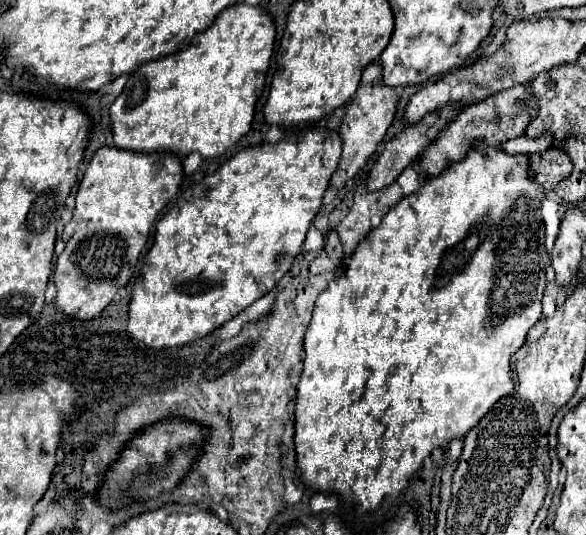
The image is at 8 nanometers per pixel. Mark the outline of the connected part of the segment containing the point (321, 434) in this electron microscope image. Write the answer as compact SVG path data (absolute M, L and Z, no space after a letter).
M478 143L474 147L468 149L466 157L462 161L456 161L456 163L450 163L440 175L436 177L426 177L424 183L420 185L420 189L416 193L410 193L406 195L394 209L390 209L390 213L380 221L378 227L374 227L366 239L362 239L356 247L356 251L352 253L352 257L346 261L344 267L338 269L336 277L328 283L328 287L324 289L324 293L316 299L316 307L314 307L314 315L312 315L312 321L310 321L310 327L306 331L306 337L304 337L304 369L302 369L302 377L300 377L300 383L298 383L298 397L296 397L296 435L294 435L294 445L296 445L296 459L298 459L298 469L302 473L302 479L308 487L314 487L318 491L334 491L338 493L344 501L348 503L354 503L356 507L360 507L360 511L364 511L366 515L373 515L373 519L381 518L382 515L388 512L388 509L400 499L402 495L402 489L410 483L412 475L416 475L416 471L420 469L422 461L436 449L436 447L444 447L448 445L452 439L456 437L464 437L474 425L476 421L480 421L490 409L492 405L504 397L504 395L510 395L512 389L514 389L514 381L512 381L512 371L510 371L510 357L512 353L516 353L524 341L526 341L526 335L528 335L528 329L540 319L542 315L542 295L544 295L544 289L546 289L546 275L544 275L544 265L548 263L548 251L546 251L546 233L544 233L544 221L542 221L542 213L540 213L540 207L542 207L542 199L544 199L544 189L540 189L540 185L536 185L536 181L532 181L532 171L530 171L530 155L508 155L504 153L500 147L490 147L490 145L484 145L484 143Z

